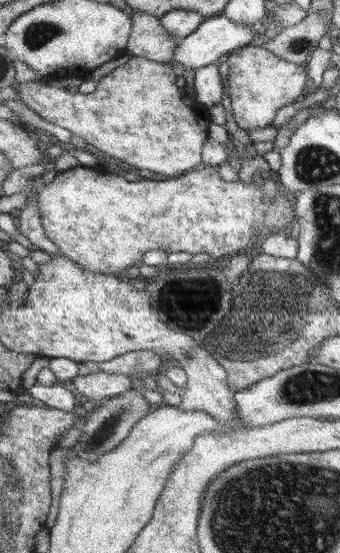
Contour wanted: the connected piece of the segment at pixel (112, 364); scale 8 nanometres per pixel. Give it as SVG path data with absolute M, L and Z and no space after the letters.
M143 349L142 351L126 353L112 361L102 363L94 363L93 361L79 362L79 373L82 376L100 372L120 373L140 379L145 374L155 374L160 367L162 367L162 357L153 351Z

